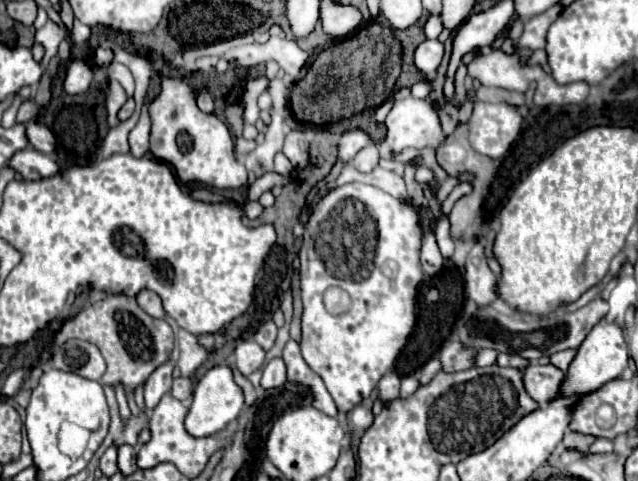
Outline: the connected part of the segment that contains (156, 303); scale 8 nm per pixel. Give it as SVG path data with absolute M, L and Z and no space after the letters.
M141 290L137 294L137 304L153 318L165 318L165 312L163 312L163 304L159 300L159 296L151 290Z

